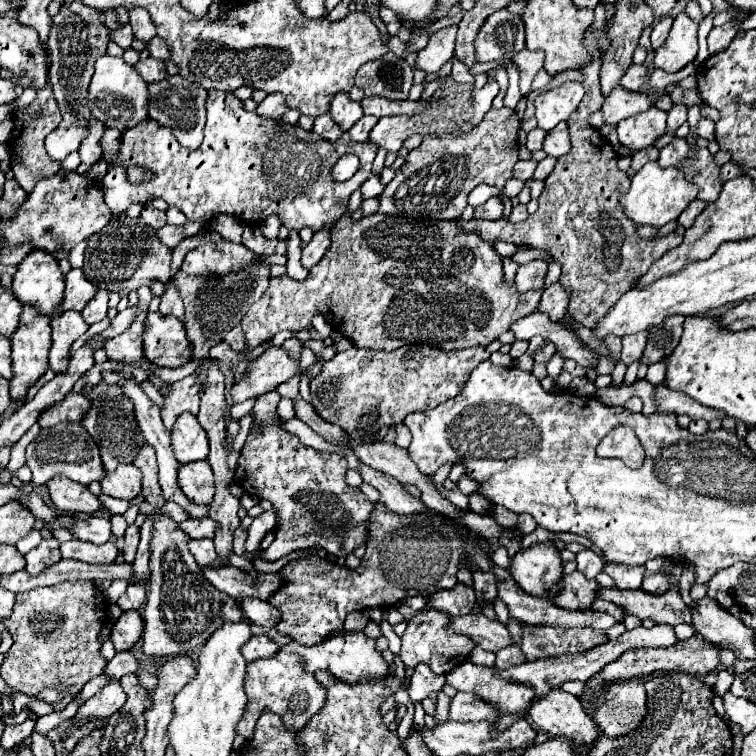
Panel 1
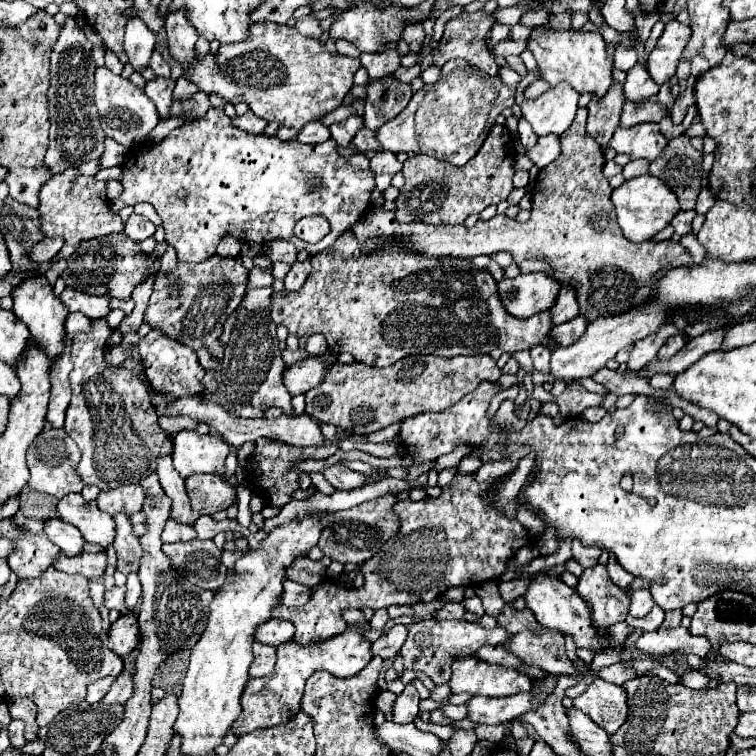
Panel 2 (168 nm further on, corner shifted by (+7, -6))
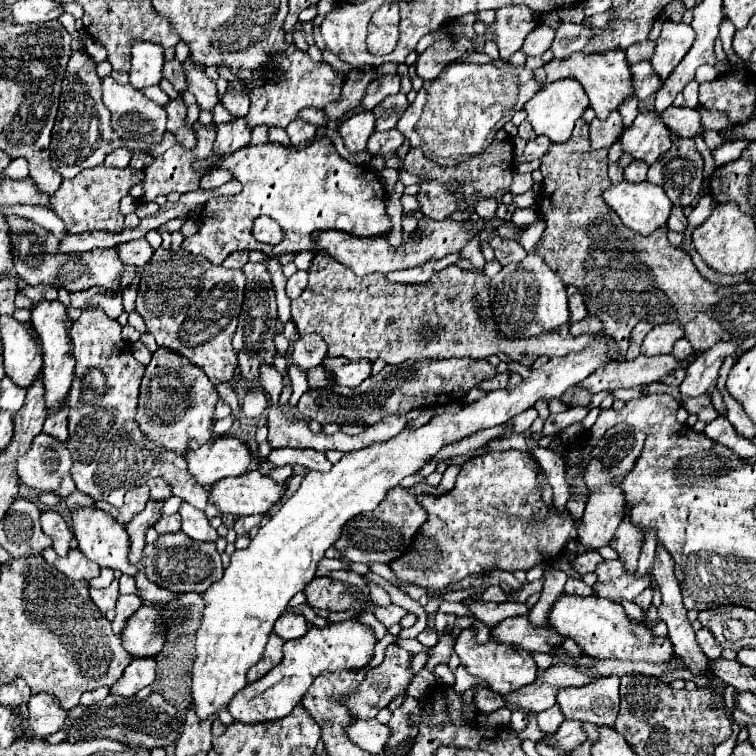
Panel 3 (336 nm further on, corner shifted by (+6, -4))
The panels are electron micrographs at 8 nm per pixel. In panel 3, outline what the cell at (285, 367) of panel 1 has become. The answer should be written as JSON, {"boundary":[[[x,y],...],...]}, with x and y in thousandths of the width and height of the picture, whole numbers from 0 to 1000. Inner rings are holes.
{"boundary":[[[429,474],[426,484],[439,495],[447,511],[471,513],[492,495],[489,476],[458,476],[458,474]]]}

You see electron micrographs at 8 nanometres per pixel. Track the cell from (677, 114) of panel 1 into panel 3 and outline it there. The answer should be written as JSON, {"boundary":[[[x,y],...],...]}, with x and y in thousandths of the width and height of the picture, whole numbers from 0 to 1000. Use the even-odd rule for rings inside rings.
{"boundary":[[[915,106],[915,108],[905,116],[905,132],[907,132],[907,140],[910,140],[910,143],[921,143],[921,140],[923,140],[923,138],[921,138],[921,135],[923,135],[923,114],[926,114],[926,111],[923,111],[921,106]]]}

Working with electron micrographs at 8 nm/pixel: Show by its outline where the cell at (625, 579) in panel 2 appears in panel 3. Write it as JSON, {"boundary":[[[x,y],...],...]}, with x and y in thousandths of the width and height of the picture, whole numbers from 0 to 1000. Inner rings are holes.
{"boundary":[[[825,683],[812,712],[807,714],[807,722],[820,733],[820,741],[833,757],[839,757],[844,749],[844,733],[847,733],[849,714],[852,714],[849,698],[844,698],[841,693],[833,693],[833,683]]]}

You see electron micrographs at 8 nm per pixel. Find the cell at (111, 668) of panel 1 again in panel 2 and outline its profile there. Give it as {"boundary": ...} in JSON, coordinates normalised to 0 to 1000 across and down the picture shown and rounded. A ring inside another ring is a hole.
{"boundary":[[[134,897],[134,899],[128,899],[128,902],[123,902],[123,905],[118,905],[118,913],[115,913],[115,929],[118,931],[126,931],[126,929],[131,929],[139,918],[142,918],[142,913],[144,913],[144,907],[152,902],[152,897]]]}

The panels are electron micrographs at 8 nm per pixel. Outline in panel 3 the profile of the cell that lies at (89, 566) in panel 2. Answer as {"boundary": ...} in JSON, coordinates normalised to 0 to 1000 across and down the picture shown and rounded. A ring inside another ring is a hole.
{"boundary":[[[61,725],[56,728],[56,735],[61,738],[63,746],[77,751],[82,759],[87,759],[95,767],[119,767],[132,759],[132,749],[119,743],[103,725],[93,728],[85,738],[77,735],[69,725]]]}

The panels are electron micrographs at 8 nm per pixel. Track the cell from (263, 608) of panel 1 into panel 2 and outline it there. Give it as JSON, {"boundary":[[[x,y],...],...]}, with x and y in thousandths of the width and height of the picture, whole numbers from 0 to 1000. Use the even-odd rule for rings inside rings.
{"boundary":[[[358,817],[356,823],[348,823],[345,828],[340,828],[337,847],[345,852],[369,854],[374,849],[382,849],[388,844],[388,839],[390,839],[390,828],[382,820]]]}

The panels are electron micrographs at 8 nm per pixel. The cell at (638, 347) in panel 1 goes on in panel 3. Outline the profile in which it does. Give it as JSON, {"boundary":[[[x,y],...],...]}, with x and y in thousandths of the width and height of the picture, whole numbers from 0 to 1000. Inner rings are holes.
{"boundary":[[[894,426],[873,429],[873,431],[862,434],[862,439],[852,447],[849,466],[854,466],[857,471],[886,468],[892,460],[892,452],[905,447],[905,444],[907,444],[907,439],[905,439],[902,429],[894,429]]]}

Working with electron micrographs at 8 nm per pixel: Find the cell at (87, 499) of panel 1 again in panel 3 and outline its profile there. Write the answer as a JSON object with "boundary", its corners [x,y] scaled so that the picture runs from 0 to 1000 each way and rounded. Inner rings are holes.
{"boundary":[[[106,672],[106,675],[95,677],[95,701],[98,701],[98,709],[103,712],[103,725],[122,743],[127,743],[135,751],[159,754],[161,759],[177,762],[177,757],[183,751],[177,751],[177,746],[172,746],[172,741],[169,741],[172,712],[167,709],[164,693],[156,693],[151,685],[146,685],[146,680],[130,675],[130,672]]]}

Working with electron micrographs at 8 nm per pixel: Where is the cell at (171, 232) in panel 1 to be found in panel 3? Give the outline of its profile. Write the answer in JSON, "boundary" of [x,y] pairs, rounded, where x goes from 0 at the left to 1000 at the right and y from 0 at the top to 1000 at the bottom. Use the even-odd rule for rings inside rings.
{"boundary":[[[190,315],[156,323],[153,333],[156,333],[156,339],[164,349],[175,349],[175,352],[183,352],[183,354],[188,354],[201,341],[201,328]]]}

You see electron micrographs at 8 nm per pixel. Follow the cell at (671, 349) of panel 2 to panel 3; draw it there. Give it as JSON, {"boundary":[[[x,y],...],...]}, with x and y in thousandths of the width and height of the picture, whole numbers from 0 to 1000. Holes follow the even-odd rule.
{"boundary":[[[905,447],[905,450],[897,450],[897,452],[892,455],[889,471],[892,471],[894,476],[910,476],[913,471],[918,471],[918,463],[913,460],[913,452]]]}

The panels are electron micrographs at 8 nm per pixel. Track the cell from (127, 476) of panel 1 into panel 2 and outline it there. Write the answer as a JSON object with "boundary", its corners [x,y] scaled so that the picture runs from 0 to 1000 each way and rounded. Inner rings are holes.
{"boundary":[[[160,640],[149,648],[134,651],[128,656],[128,669],[147,683],[155,677],[176,680],[176,677],[187,675],[189,661],[192,661],[192,651],[189,651],[187,640]]]}

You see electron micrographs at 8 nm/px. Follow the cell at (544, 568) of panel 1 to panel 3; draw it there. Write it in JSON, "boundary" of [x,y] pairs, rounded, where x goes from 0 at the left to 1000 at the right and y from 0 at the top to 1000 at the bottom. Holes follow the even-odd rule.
{"boundary":[[[743,786],[725,815],[728,825],[749,844],[757,844],[778,868],[783,870],[810,870],[810,873],[836,873],[836,876],[862,876],[876,878],[894,870],[892,854],[886,852],[886,844],[865,841],[862,833],[857,833],[849,823],[839,823],[828,815],[825,804],[812,796],[794,788],[749,788]]]}

